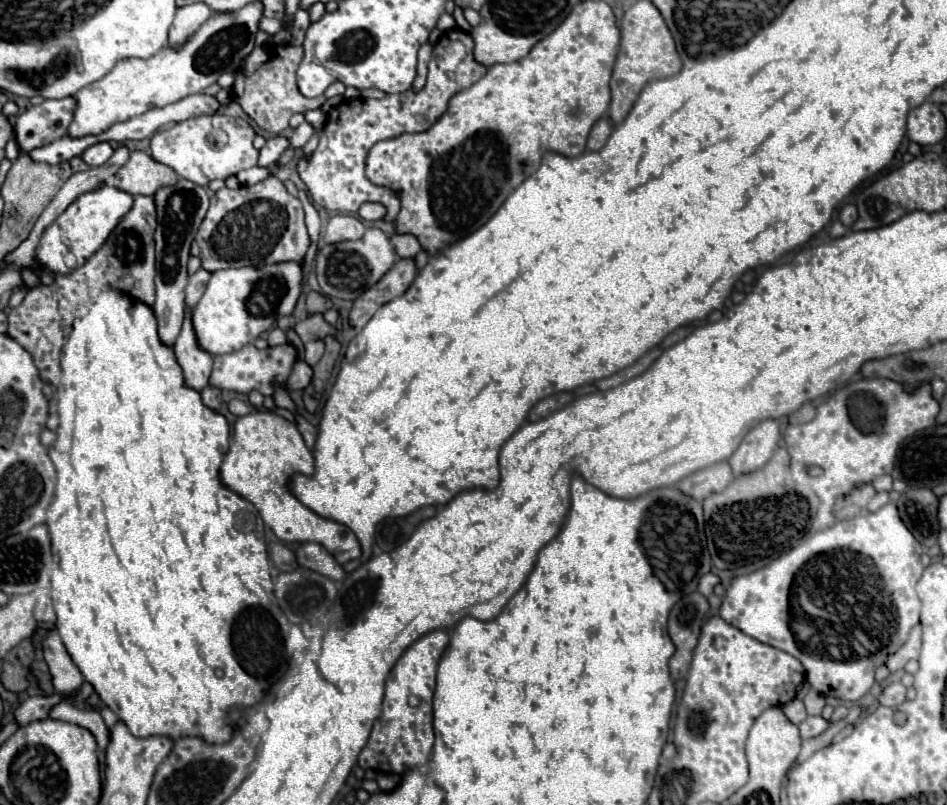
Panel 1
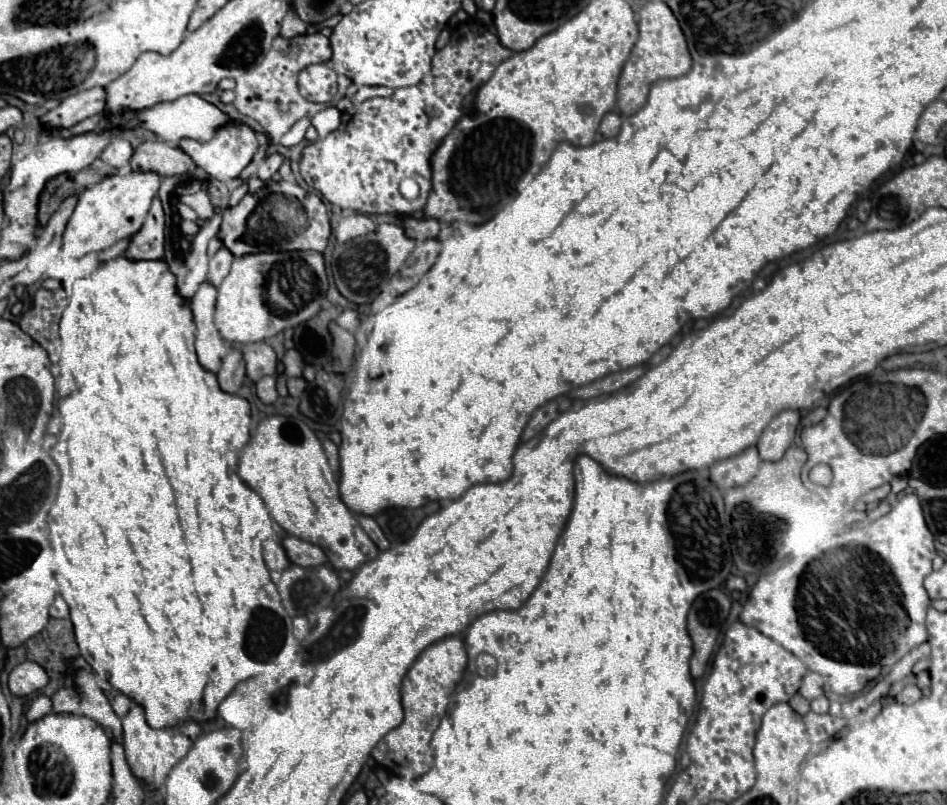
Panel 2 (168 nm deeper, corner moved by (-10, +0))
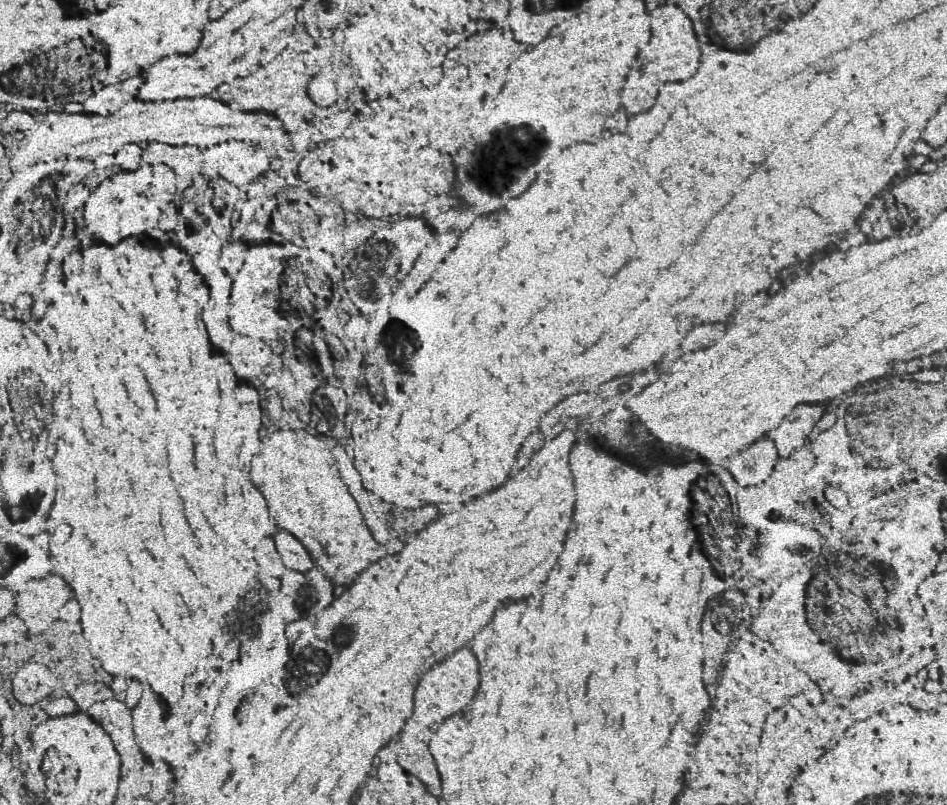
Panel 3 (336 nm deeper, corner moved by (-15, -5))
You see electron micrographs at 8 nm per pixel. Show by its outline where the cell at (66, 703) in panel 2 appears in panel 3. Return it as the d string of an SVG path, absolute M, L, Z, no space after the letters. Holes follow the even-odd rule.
M101 679L93 681L93 683L83 683L77 687L73 699L75 703L85 711L89 709L93 703L103 703L103 701L109 701L109 699L115 699L115 691L109 687L109 683L103 683Z

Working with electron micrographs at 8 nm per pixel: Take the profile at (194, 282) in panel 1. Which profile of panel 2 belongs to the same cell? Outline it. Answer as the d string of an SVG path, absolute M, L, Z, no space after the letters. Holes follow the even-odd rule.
M220 248L212 258L210 258L210 270L208 270L208 282L212 286L220 286L220 282L224 280L224 276L228 274L230 270L230 264L232 264L234 256L230 256L230 252L226 252L226 248Z

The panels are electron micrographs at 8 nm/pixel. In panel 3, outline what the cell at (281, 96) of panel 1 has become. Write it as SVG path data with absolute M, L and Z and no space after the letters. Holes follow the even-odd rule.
M295 27L289 37L287 49L269 65L253 69L245 79L229 81L229 91L223 95L223 105L229 109L245 111L269 111L275 115L287 129L299 125L301 121L315 121L317 105L307 99L305 89L311 79L317 77L317 67L323 67L327 61L345 61L341 47L335 41L313 39L307 29ZM321 61L321 63L317 63Z

